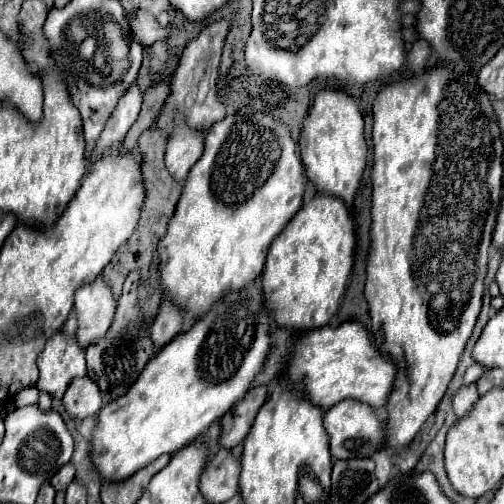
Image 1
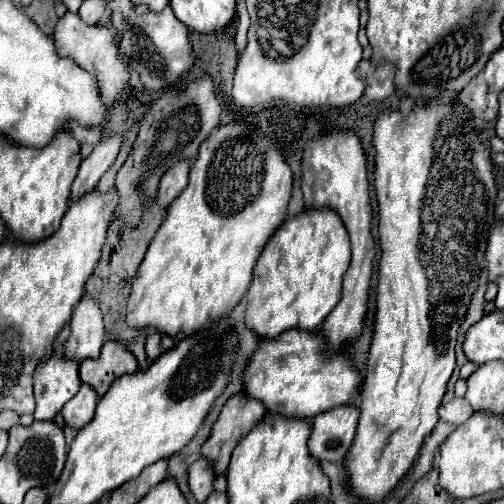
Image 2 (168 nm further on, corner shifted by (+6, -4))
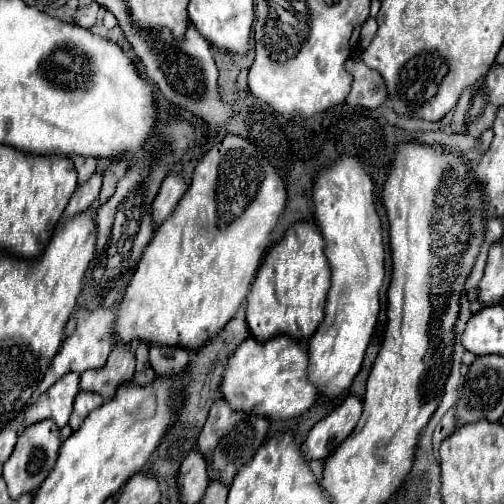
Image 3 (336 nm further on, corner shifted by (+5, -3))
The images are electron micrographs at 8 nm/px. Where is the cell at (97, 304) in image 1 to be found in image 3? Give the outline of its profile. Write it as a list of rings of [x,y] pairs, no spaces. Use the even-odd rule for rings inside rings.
[[[101,307],[101,309],[95,309],[95,311],[79,309],[75,317],[77,317],[77,329],[75,329],[75,333],[63,341],[63,345],[61,345],[59,353],[55,355],[55,359],[53,359],[53,363],[51,363],[51,367],[49,367],[49,371],[47,371],[43,383],[37,387],[37,391],[33,391],[29,403],[25,405],[23,411],[27,411],[27,409],[35,403],[35,399],[37,399],[45,389],[49,389],[61,375],[65,375],[65,373],[69,373],[69,371],[83,373],[83,371],[87,371],[87,369],[101,369],[101,367],[105,365],[105,361],[107,361],[107,357],[109,357],[109,351],[111,351],[111,347],[113,347],[113,323],[115,323],[115,313],[113,313],[113,309],[103,309],[103,307]]]

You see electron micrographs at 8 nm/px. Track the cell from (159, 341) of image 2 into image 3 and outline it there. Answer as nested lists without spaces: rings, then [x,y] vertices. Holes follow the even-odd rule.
[[[151,345],[149,361],[157,375],[179,375],[189,363],[189,353],[181,347]]]

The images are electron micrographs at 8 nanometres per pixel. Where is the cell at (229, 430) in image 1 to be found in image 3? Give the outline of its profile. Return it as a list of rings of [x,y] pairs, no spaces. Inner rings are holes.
[[[225,399],[215,401],[209,411],[207,423],[203,425],[203,431],[199,433],[197,439],[197,449],[201,451],[201,455],[205,455],[209,463],[209,477],[229,485],[233,481],[237,467],[241,467],[241,463],[247,463],[253,451],[257,451],[257,447],[265,441],[267,429],[269,429],[269,421],[265,417],[233,411]]]

